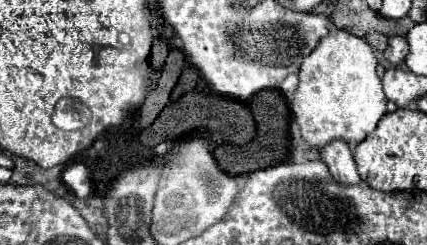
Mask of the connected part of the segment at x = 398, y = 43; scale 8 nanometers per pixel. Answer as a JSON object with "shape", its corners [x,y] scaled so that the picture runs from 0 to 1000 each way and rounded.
{"shape":[[[916,151],[911,159],[911,192],[902,208],[902,241],[916,257],[916,265],[939,265],[948,249],[948,224],[953,224],[953,167],[948,151]]]}

